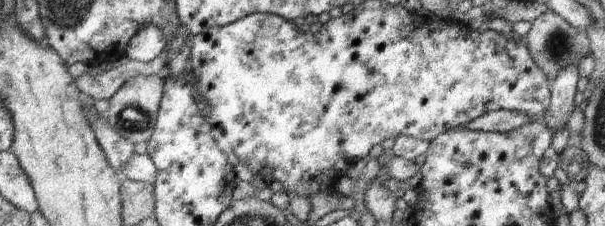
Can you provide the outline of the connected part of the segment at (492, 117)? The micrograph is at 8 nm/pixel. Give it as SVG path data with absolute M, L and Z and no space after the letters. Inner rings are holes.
M495 110L487 112L476 120L465 124L461 128L469 128L482 132L510 132L529 124L532 119L523 112L511 110Z

